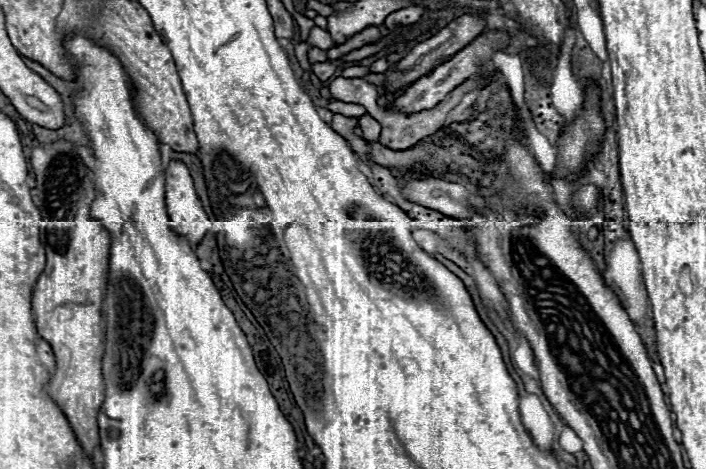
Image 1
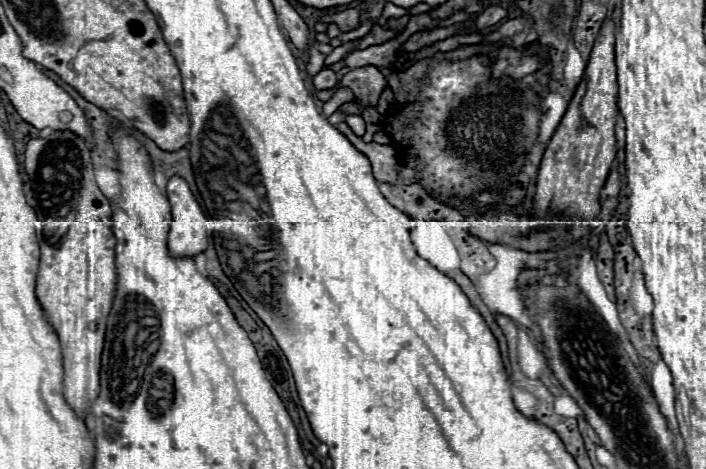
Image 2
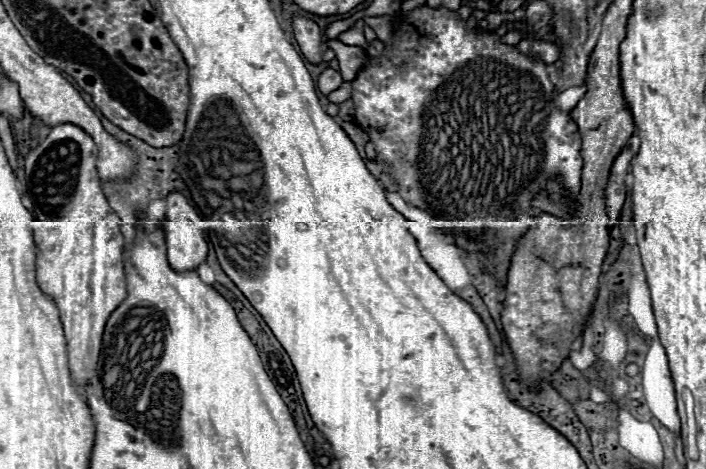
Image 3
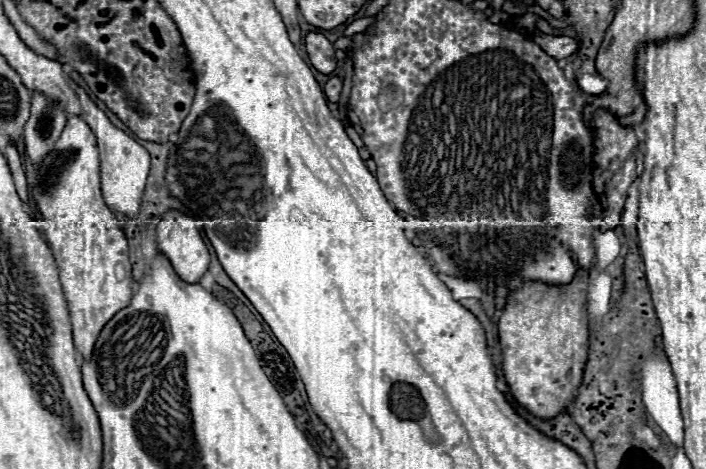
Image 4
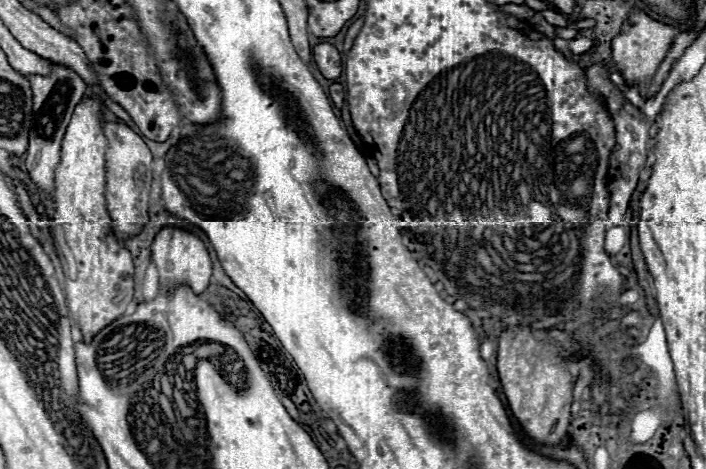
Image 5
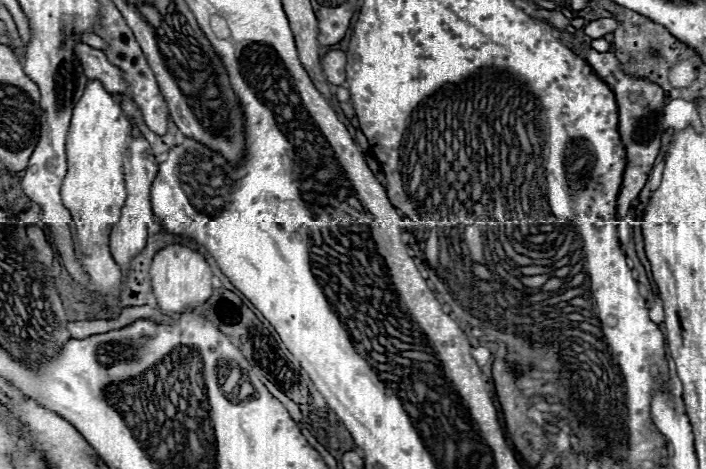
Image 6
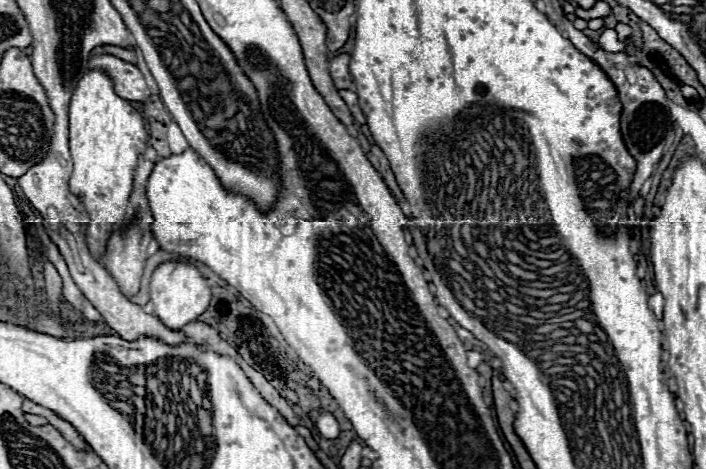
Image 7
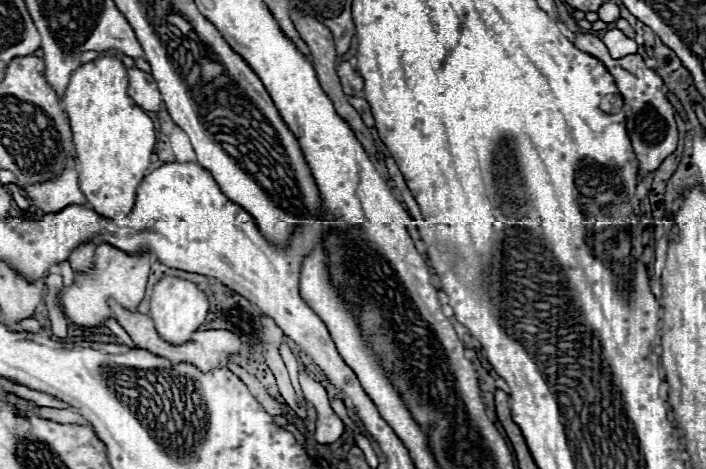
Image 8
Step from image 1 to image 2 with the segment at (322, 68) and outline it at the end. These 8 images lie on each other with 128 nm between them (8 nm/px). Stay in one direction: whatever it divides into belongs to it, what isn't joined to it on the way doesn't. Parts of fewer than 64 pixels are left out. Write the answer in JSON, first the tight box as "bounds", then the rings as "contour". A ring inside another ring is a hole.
{"bounds":[314,70,338,90],"contour":[[[320,70],[316,76],[314,76],[314,86],[316,90],[328,90],[328,88],[334,88],[338,84],[338,78],[336,78],[336,72],[334,70]]]}

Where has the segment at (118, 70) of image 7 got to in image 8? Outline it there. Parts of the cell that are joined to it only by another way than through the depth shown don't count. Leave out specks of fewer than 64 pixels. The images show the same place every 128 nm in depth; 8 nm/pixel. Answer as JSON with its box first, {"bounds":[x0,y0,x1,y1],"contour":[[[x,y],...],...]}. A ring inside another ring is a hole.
{"bounds":[128,66,162,112],"contour":[[[136,66],[128,68],[128,96],[142,108],[148,112],[158,112],[162,106],[162,98],[160,92],[156,88],[156,82],[152,78],[152,74],[146,74],[142,70],[138,70]]]}

